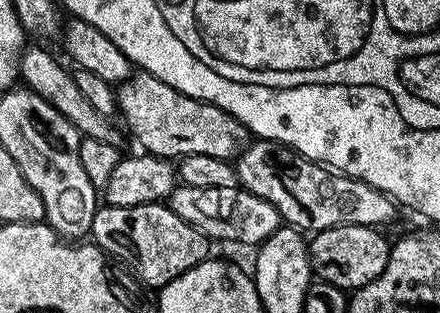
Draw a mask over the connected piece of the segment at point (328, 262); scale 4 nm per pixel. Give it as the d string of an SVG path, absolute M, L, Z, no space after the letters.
M339 225L316 232L308 240L309 264L313 267L314 276L320 282L343 288L346 293L375 281L387 265L391 246L390 240L385 240L381 234L378 228L367 225Z

